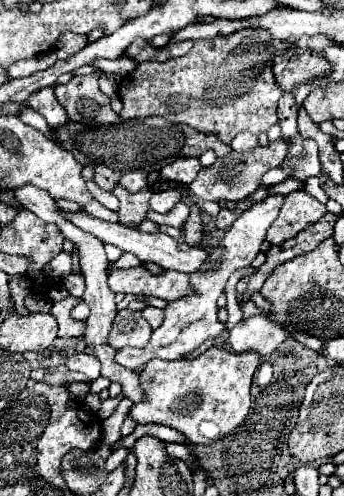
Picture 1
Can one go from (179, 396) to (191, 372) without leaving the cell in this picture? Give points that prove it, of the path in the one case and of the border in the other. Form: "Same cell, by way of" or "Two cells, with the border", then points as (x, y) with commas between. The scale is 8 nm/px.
Same cell, by way of (188, 384)

